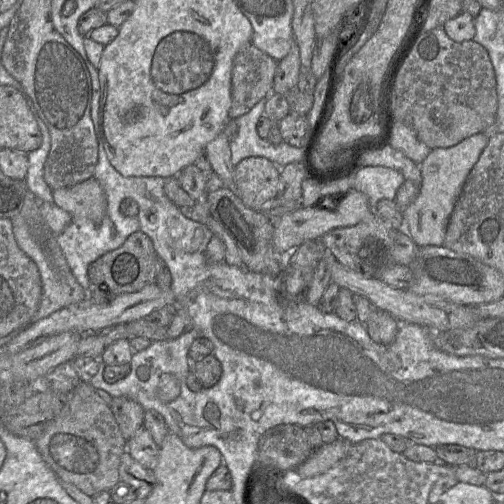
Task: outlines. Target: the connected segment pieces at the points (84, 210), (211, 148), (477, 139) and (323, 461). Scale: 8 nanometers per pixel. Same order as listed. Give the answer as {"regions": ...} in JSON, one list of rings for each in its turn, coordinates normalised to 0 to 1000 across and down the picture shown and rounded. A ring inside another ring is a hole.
{"regions":[[[[181,351],[161,363],[133,373],[117,373],[103,379],[107,403],[135,421],[145,433],[169,433],[190,444],[198,444],[212,423],[212,393],[198,363]]],[[[438,262],[405,294],[405,306],[415,319],[421,337],[442,359],[444,369],[464,375],[462,341],[458,323],[458,298],[452,274]]],[[[964,264],[940,266],[889,294],[857,296],[831,327],[837,359],[827,393],[798,419],[802,452],[829,490],[879,488],[885,454],[921,363],[968,284]]],[[[673,867],[657,879],[641,879],[587,933],[599,948],[639,940],[679,913],[696,887],[698,879],[692,873]]]]}

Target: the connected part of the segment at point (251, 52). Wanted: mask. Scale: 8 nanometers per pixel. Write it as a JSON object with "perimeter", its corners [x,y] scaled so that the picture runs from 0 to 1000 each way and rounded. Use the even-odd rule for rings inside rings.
{"perimeter":[[[498,85],[472,101],[460,131],[456,236],[488,226],[538,183],[552,123]]]}

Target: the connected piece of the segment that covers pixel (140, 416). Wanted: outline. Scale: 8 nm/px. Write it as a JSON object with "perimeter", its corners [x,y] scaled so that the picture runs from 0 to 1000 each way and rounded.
{"perimeter":[[[226,788],[218,812],[250,875],[284,849],[288,813],[270,796],[252,788]]]}

